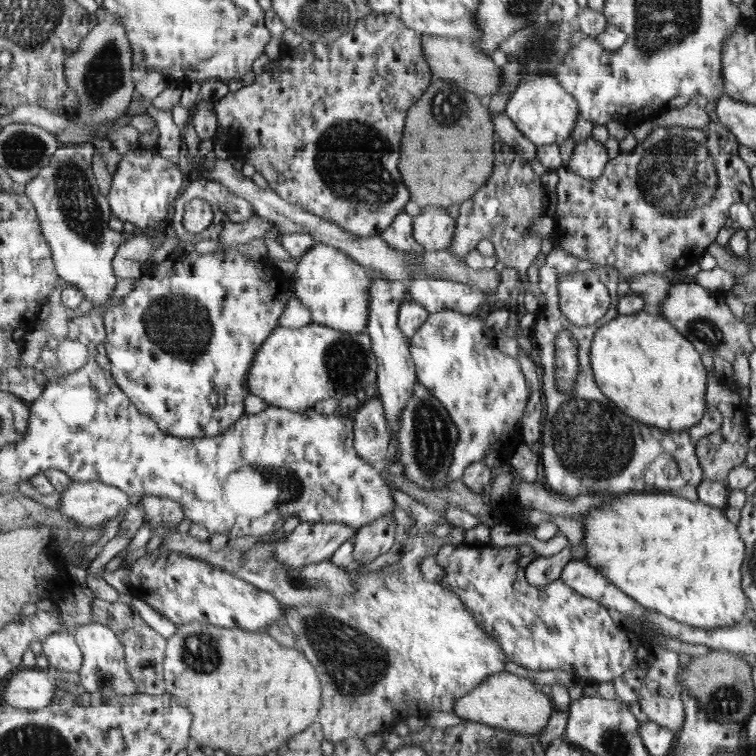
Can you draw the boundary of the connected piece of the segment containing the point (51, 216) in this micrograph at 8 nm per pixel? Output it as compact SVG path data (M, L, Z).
M88 141L75 145L61 145L51 157L49 166L45 167L35 179L25 184L24 193L33 202L43 225L45 239L52 246L52 258L58 276L77 289L81 289L85 293L85 299L91 301L93 308L97 309L97 307L101 308L101 305L109 305L113 291L117 290L120 279L114 272L113 262L118 248L124 243L122 232L117 233L109 226L112 210L108 198L101 193L100 184L93 174L95 153L95 146Z

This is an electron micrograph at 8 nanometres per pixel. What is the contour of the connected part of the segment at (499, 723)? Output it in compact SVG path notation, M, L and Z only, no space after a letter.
M499 672L489 676L473 693L456 701L456 715L465 721L480 722L493 728L517 732L522 736L540 735L549 726L555 712L551 696L543 694L540 687L528 679L519 678L511 672Z

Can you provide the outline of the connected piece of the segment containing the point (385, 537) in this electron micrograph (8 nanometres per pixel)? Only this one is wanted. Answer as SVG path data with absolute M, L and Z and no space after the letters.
M393 514L383 516L371 524L358 529L354 539L353 557L357 562L367 564L389 552L395 544L395 521Z

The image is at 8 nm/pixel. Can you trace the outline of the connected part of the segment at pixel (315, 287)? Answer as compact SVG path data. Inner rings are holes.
M317 242L306 253L306 256L298 260L296 272L295 296L311 310L312 322L317 322L316 324L349 335L362 334L365 332L365 328L368 329L369 313L372 310L372 297L369 294L369 287L373 286L373 278L369 276L369 270L365 266L358 264L349 254L343 253L341 249Z

